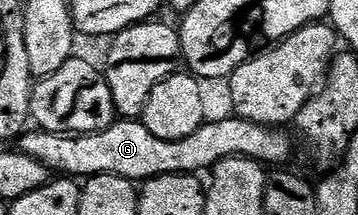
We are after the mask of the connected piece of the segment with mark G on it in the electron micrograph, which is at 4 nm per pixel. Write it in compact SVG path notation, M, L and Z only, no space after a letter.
M236 115L228 116L222 121L206 120L199 131L195 131L195 135L174 141L151 135L151 131L147 131L140 119L118 119L103 131L80 135L25 131L19 138L19 149L20 152L31 155L31 159L39 159L39 163L69 179L119 175L134 183L144 183L152 177L176 173L201 175L204 169L205 172L212 170L214 165L228 157L246 157L260 161L266 167L284 166L281 164L293 153L293 141L285 134L284 128L251 123Z

